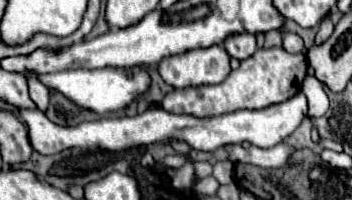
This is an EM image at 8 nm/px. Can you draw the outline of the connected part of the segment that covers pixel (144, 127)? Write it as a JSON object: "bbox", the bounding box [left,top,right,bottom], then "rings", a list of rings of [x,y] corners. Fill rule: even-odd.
{"bbox":[19,92,307,156],"rings":[[[297,92],[287,102],[273,104],[273,106],[267,106],[263,110],[237,110],[237,112],[211,116],[211,118],[197,118],[197,116],[191,116],[191,114],[173,114],[173,112],[167,112],[163,108],[151,108],[143,114],[133,116],[133,118],[129,118],[129,116],[125,116],[125,118],[101,118],[101,120],[93,120],[93,122],[81,122],[77,126],[59,126],[59,124],[51,122],[41,110],[19,110],[19,116],[21,116],[21,122],[27,126],[31,148],[35,152],[43,154],[43,156],[57,154],[57,152],[69,150],[69,148],[86,149],[91,148],[91,146],[97,146],[108,153],[119,153],[132,148],[148,148],[153,144],[169,144],[171,140],[187,142],[193,150],[199,150],[199,152],[215,152],[217,148],[223,148],[225,144],[249,142],[253,146],[269,148],[269,146],[275,146],[277,142],[283,142],[301,124],[301,120],[307,116],[307,98],[305,98],[303,92]]]}

